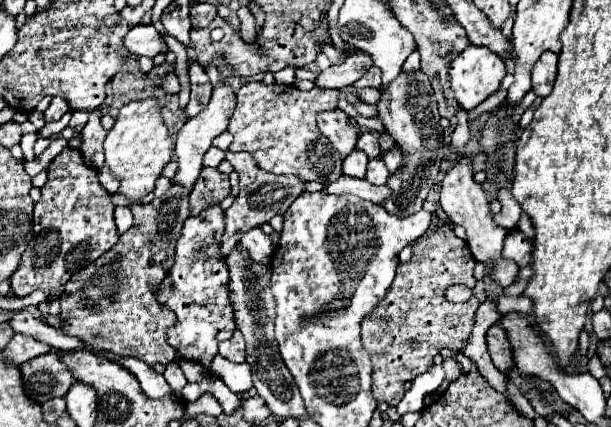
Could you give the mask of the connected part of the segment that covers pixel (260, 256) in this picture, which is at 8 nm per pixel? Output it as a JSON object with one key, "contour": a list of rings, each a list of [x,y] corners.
{"contour":[[[258,227],[250,229],[248,233],[244,233],[244,237],[240,239],[240,243],[250,249],[250,255],[252,255],[254,261],[268,263],[270,257],[272,257],[272,253],[274,253],[272,239],[268,235],[264,235],[262,229],[258,229]]]}

